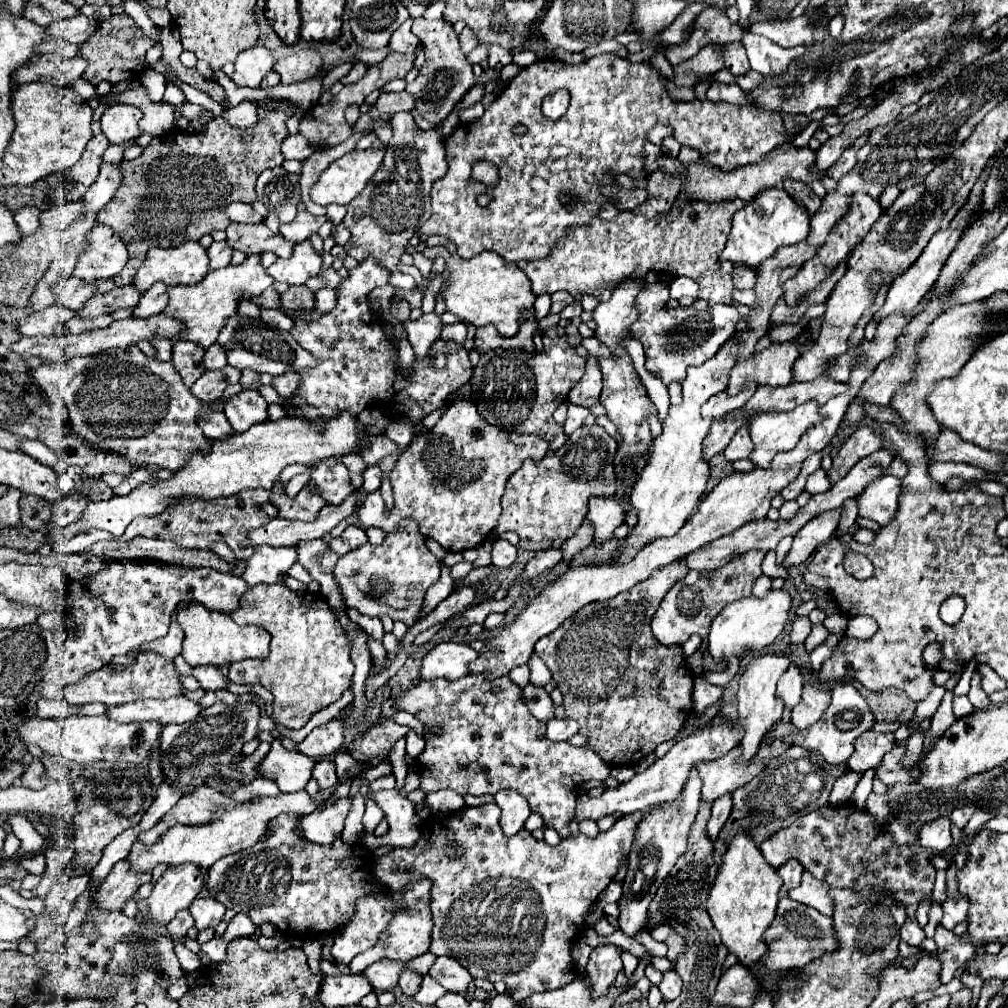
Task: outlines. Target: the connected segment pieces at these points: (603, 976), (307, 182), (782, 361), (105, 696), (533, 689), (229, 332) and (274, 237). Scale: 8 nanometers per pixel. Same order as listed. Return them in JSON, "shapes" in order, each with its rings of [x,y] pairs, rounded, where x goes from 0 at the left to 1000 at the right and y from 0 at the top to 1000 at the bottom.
{"shapes":[[[[594,938],[586,944],[582,964],[588,980],[588,988],[600,986],[600,980],[610,974],[610,968],[616,960],[616,940],[612,938]]],[[[352,133],[352,135],[348,135],[346,139],[342,139],[340,143],[334,143],[334,145],[330,145],[330,147],[322,147],[322,149],[313,149],[305,159],[301,159],[299,198],[303,200],[303,204],[305,204],[305,208],[307,208],[309,212],[313,212],[313,210],[314,210],[316,214],[322,212],[322,204],[316,204],[316,202],[309,200],[309,196],[307,196],[307,188],[309,188],[311,181],[314,181],[314,177],[318,175],[318,171],[320,171],[330,159],[334,159],[334,157],[338,157],[340,153],[348,151],[348,149],[354,145],[354,141],[356,141],[359,135],[360,133]]],[[[767,339],[753,351],[745,351],[739,357],[731,357],[725,367],[721,391],[729,393],[735,387],[735,381],[741,377],[751,379],[753,383],[779,383],[787,375],[787,361],[793,355],[789,339]]],[[[138,647],[134,659],[128,663],[104,661],[84,671],[84,675],[80,675],[78,679],[70,679],[64,683],[66,696],[74,700],[82,700],[86,696],[102,696],[106,700],[116,700],[144,692],[170,692],[178,688],[182,688],[182,683],[172,657],[164,655],[162,651],[156,651],[154,647]]],[[[523,679],[517,687],[523,702],[527,704],[527,708],[537,714],[537,716],[543,716],[549,712],[549,696],[545,692],[545,688],[537,683],[537,681],[531,681],[531,679]]],[[[231,312],[223,319],[215,335],[215,341],[223,345],[227,363],[237,367],[247,365],[253,369],[267,369],[271,373],[279,373],[283,369],[297,369],[299,365],[311,365],[313,361],[311,353],[305,347],[301,347],[287,329],[279,329],[275,325],[269,325],[261,317],[251,317],[241,312],[235,312],[235,313]]],[[[261,220],[259,222],[229,222],[225,226],[225,240],[231,248],[243,252],[271,250],[277,256],[287,256],[293,242],[287,242],[279,232],[271,232]]]]}

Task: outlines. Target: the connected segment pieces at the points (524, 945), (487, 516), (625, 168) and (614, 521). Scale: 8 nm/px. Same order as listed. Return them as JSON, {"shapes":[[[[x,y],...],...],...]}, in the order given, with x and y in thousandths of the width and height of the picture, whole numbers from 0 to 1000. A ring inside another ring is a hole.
{"shapes":[[[[493,798],[467,800],[457,808],[428,808],[428,812],[438,813],[420,815],[420,829],[414,837],[398,843],[392,841],[388,847],[378,849],[372,855],[370,867],[384,881],[402,881],[402,877],[408,877],[410,873],[426,871],[430,875],[428,901],[432,913],[426,942],[434,948],[449,948],[469,970],[501,974],[509,992],[515,996],[529,984],[557,980],[572,968],[566,950],[568,937],[574,931],[590,893],[612,867],[614,855],[622,853],[630,821],[640,806],[628,806],[614,812],[602,825],[594,825],[590,831],[570,827],[559,831],[553,839],[531,833],[525,823],[517,823],[503,831],[495,819],[495,810],[497,804]]],[[[455,395],[426,429],[412,433],[396,454],[386,472],[392,504],[382,510],[378,490],[370,488],[356,504],[356,518],[362,524],[374,522],[382,528],[394,528],[400,514],[410,514],[422,534],[434,536],[445,548],[473,544],[473,540],[485,534],[497,510],[497,492],[505,472],[523,454],[537,456],[543,446],[545,442],[535,433],[491,425],[473,411],[467,395]]],[[[596,54],[580,60],[574,65],[563,65],[559,62],[545,62],[545,60],[533,60],[531,63],[517,69],[515,75],[511,75],[503,87],[491,97],[489,103],[481,107],[481,113],[477,119],[459,123],[453,127],[451,133],[441,139],[443,145],[443,159],[445,159],[445,171],[430,183],[428,188],[428,216],[418,224],[418,232],[422,234],[441,234],[453,244],[453,252],[457,256],[469,256],[475,250],[489,248],[495,254],[499,254],[501,260],[513,262],[517,258],[533,258],[541,256],[547,246],[553,242],[553,238],[563,230],[566,222],[582,222],[592,208],[588,208],[594,202],[600,202],[602,196],[594,192],[596,183],[606,183],[612,173],[622,173],[628,177],[640,177],[638,175],[638,143],[642,129],[646,129],[650,123],[666,123],[670,129],[670,137],[684,147],[689,147],[695,151],[695,157],[713,169],[729,169],[739,163],[749,163],[753,157],[757,157],[761,151],[771,147],[773,143],[785,141],[785,131],[779,127],[777,119],[769,111],[755,109],[747,103],[731,105],[721,101],[703,101],[703,99],[668,99],[660,87],[660,77],[646,67],[644,63],[628,63],[620,58],[608,56],[608,54]],[[551,89],[564,89],[566,93],[566,105],[561,115],[555,119],[545,119],[537,111],[537,101],[541,95],[545,95]],[[513,123],[523,125],[523,133],[511,135],[509,127]],[[481,159],[495,167],[495,181],[491,185],[477,183],[473,179],[467,179],[467,167],[471,161]],[[475,192],[487,192],[489,198],[485,206],[473,204]],[[557,192],[568,192],[578,202],[559,204],[555,200]]],[[[602,492],[602,494],[588,494],[584,496],[584,508],[582,508],[582,516],[588,518],[590,524],[590,538],[600,538],[608,532],[608,526],[612,522],[616,522],[620,518],[620,510],[622,506],[616,502],[614,494],[610,492]]]]}

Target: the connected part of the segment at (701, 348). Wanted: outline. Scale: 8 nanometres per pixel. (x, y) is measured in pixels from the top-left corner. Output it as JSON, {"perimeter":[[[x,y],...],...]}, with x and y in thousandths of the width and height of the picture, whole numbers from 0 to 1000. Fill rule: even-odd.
{"perimeter":[[[640,282],[632,294],[632,317],[624,323],[628,335],[632,335],[640,345],[640,367],[652,373],[660,383],[666,379],[678,379],[684,363],[695,363],[699,357],[707,355],[711,347],[727,333],[729,321],[735,317],[733,310],[721,302],[707,302],[703,298],[689,298],[684,306],[660,306],[664,292],[660,292],[660,282]]]}

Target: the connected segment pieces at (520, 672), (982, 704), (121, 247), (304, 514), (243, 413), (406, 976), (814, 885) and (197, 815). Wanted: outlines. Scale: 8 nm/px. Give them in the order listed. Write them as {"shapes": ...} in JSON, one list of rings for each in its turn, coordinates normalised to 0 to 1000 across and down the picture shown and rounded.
{"shapes":[[[[521,659],[517,663],[509,663],[509,667],[505,667],[505,673],[507,673],[509,679],[519,683],[525,677],[525,663]]],[[[969,665],[965,667],[965,673],[963,673],[963,687],[961,687],[959,690],[961,690],[961,694],[963,694],[963,698],[965,698],[967,702],[979,702],[979,700],[983,698],[981,690],[979,690],[977,685],[973,683],[973,671],[969,669]]],[[[96,222],[86,234],[86,248],[78,252],[72,272],[80,278],[112,276],[116,274],[126,260],[124,240],[102,222]]],[[[273,480],[271,482],[271,490],[269,490],[269,498],[277,504],[281,514],[287,516],[303,516],[303,518],[311,518],[316,512],[316,506],[324,500],[316,488],[311,488],[307,484],[301,484],[293,496],[289,496],[283,490],[283,482],[281,480]]],[[[239,387],[221,399],[221,409],[233,429],[243,429],[247,421],[265,417],[265,399],[255,387]]],[[[402,960],[396,968],[396,978],[402,984],[402,988],[412,988],[418,980],[418,972],[420,972],[420,968],[416,964],[412,964],[408,960]]],[[[799,865],[795,879],[783,883],[781,889],[793,897],[813,903],[818,909],[826,909],[826,893],[822,891],[822,877],[807,871],[805,865]]],[[[201,778],[199,782],[193,782],[186,790],[182,790],[150,823],[144,823],[136,829],[136,835],[150,839],[154,837],[170,819],[174,817],[203,817],[203,813],[209,813],[211,802],[223,800],[229,802],[235,798],[233,794],[225,792],[223,788],[215,786],[213,782]]]]}

